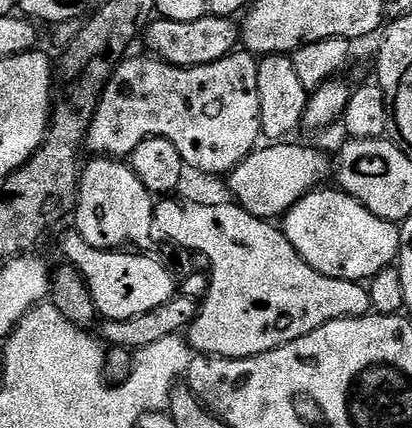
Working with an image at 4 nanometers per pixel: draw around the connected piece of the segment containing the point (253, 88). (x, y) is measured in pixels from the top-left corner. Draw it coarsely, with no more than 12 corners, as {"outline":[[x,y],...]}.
{"outline":[[127,57],[85,146],[128,157],[164,137],[222,175],[262,135],[258,59]]}

